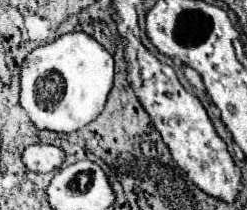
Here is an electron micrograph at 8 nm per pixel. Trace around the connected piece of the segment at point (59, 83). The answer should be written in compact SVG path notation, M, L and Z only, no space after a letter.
M72 31L72 33L60 35L56 41L48 43L48 45L36 47L24 59L24 63L20 67L20 79L22 79L20 103L28 111L32 123L38 129L72 133L72 131L86 127L90 121L94 121L102 113L108 93L112 89L112 81L114 81L114 59L94 37L90 37L84 31Z

